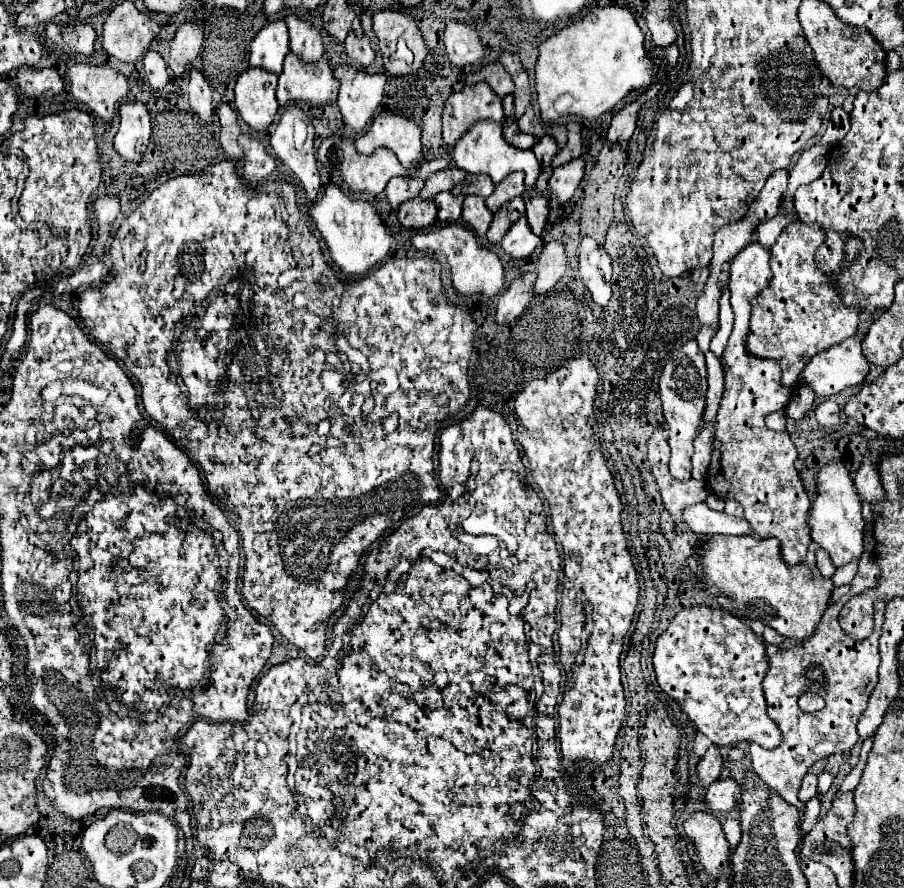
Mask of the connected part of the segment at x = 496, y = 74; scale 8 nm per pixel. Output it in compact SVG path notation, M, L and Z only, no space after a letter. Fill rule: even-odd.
M499 62L487 64L481 70L467 76L467 86L479 84L479 82L487 82L491 86L491 90L501 98L507 94L513 94L513 88L515 88L511 76L505 72L505 68L501 68Z

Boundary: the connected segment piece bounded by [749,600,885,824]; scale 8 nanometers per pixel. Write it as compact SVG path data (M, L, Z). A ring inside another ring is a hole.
M845 600L831 604L821 622L817 624L813 636L801 640L797 646L783 648L769 658L769 670L763 680L765 700L767 700L767 714L779 724L783 732L783 742L775 750L765 750L751 742L749 754L753 760L753 770L757 776L769 784L779 796L793 806L799 808L799 824L803 820L803 804L797 800L797 792L801 786L801 778L807 774L807 768L821 758L849 752L855 742L859 740L857 722L861 712L867 708L869 696L877 686L877 670L879 670L879 636L881 624L885 614L885 602L875 602L875 628L873 634L865 640L849 638L839 622L837 616ZM803 692L817 692L825 698L825 708L813 714L805 714L797 706L797 698Z

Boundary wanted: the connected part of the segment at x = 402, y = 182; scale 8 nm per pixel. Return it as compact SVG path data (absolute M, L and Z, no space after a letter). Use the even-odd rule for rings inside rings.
M407 176L391 178L385 186L385 196L387 196L391 208L397 210L399 204L403 204L405 200L419 196L421 188L423 188L423 180L411 180Z

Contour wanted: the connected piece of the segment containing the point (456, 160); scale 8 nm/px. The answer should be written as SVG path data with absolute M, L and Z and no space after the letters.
M477 122L459 142L457 146L451 150L451 162L455 164L455 168L465 170L469 174L487 174L491 176L491 180L495 184L499 184L507 174L519 170L525 172L525 187L534 189L535 180L539 176L539 162L535 158L535 154L531 150L521 150L511 146L509 142L505 142L503 134L501 134L501 126L493 124L493 122Z

